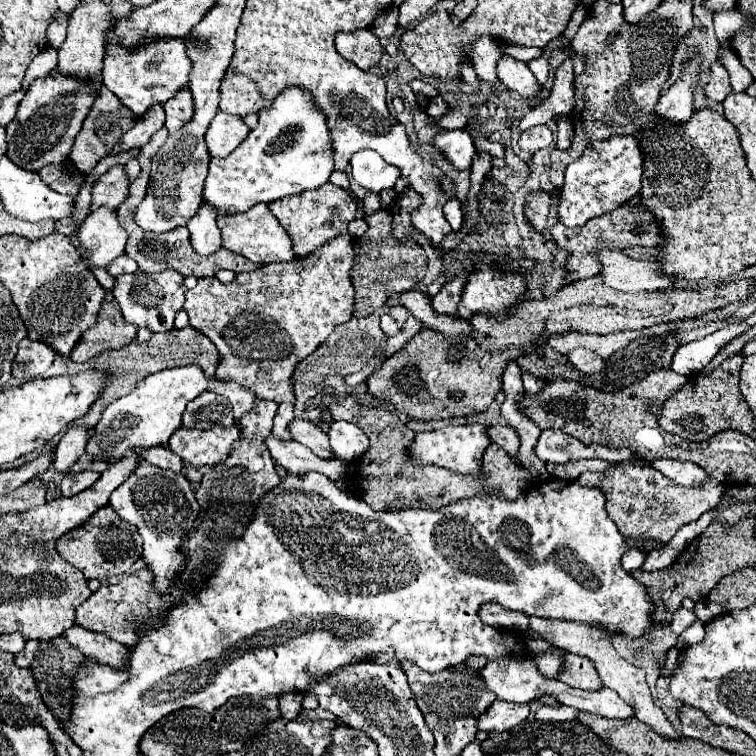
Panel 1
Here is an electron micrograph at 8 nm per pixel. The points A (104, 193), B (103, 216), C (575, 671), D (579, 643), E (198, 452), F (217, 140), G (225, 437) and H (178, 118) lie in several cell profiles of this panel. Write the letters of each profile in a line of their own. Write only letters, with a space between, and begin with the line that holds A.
A
B
C
D
E G
F
H

